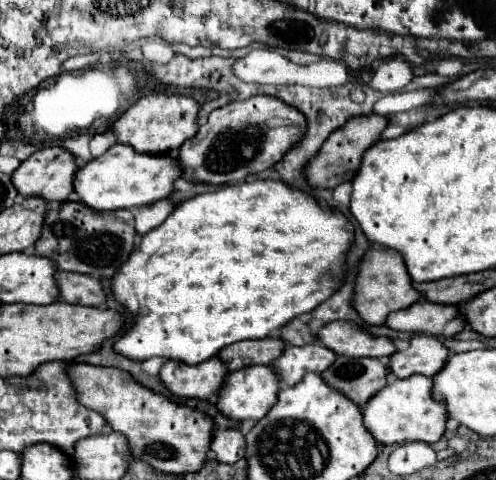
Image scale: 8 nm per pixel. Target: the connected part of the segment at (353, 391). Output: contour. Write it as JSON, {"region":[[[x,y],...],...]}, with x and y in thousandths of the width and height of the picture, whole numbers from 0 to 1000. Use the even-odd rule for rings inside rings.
{"region":[[[681,742],[645,783],[669,813],[694,821],[722,850],[734,850],[738,838],[782,800],[778,758],[754,746]]]}

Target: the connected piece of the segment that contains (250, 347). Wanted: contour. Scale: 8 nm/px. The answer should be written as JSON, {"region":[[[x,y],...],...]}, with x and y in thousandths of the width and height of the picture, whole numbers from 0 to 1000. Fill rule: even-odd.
{"region":[[[544,700],[524,713],[476,713],[444,729],[440,746],[460,763],[460,775],[476,775],[492,763],[548,758],[569,738],[573,721],[577,717],[560,700]]]}

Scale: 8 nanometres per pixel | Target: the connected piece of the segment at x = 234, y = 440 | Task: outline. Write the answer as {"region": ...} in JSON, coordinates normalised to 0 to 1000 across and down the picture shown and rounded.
{"region":[[[484,896],[431,900],[423,917],[423,942],[435,963],[472,967],[492,954],[492,904]]]}

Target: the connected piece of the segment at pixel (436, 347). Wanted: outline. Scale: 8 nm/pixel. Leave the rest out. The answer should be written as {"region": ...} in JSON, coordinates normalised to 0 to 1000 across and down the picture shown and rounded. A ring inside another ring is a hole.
{"region":[[[835,700],[827,708],[827,721],[810,733],[794,733],[786,742],[786,775],[798,788],[823,788],[831,779],[851,779],[851,783],[875,783],[895,754],[903,750],[903,729],[883,704],[875,700]]]}

